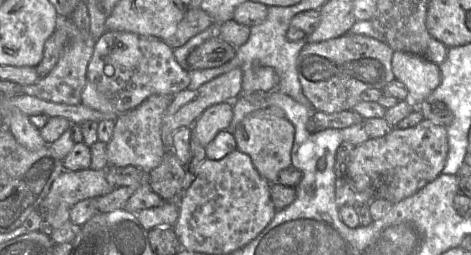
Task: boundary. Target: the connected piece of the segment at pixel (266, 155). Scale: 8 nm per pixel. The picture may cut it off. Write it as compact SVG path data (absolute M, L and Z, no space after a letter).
M277 107L259 109L246 116L232 131L236 148L249 155L259 174L270 183L277 183L279 172L291 166L294 126Z

